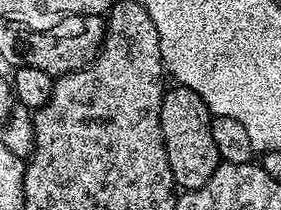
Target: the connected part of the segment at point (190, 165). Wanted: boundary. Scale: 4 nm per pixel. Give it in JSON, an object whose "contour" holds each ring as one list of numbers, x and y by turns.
{"contour":[[175,84,172,87,172,90,170,87,163,95,161,132,165,140,165,152,169,156,169,172,173,172,176,187,180,191,186,192,201,188,201,184,205,184,205,180,209,180,209,176,213,176,213,172,218,168,221,159,217,152,217,144,213,144,213,132,211,131,213,115,210,108,205,104,205,100,201,100,201,96,197,96,197,92,193,92,184,86]]}

